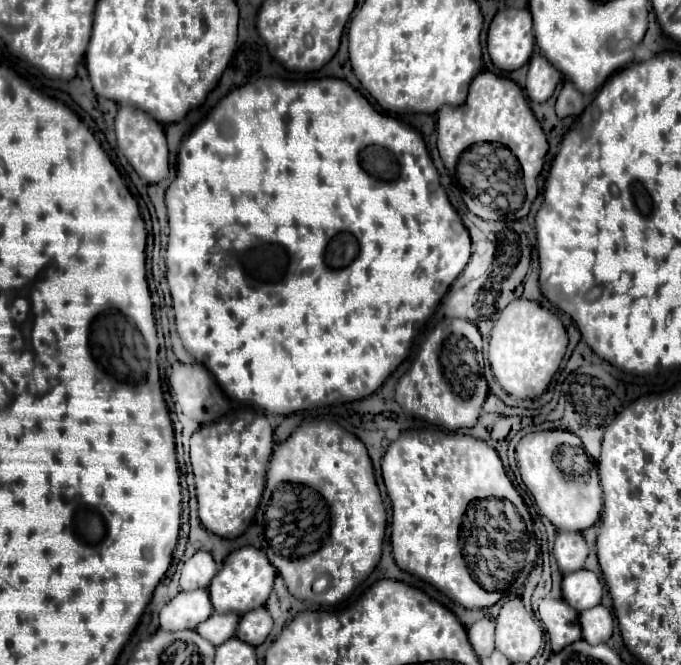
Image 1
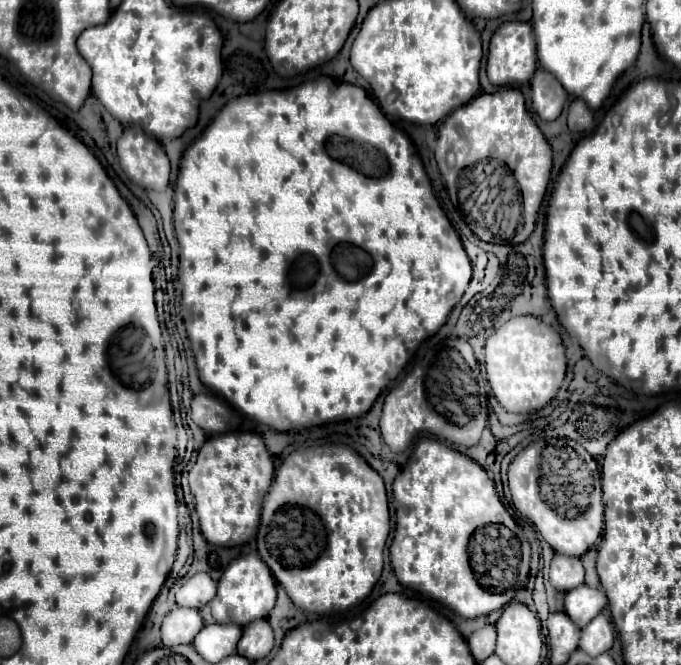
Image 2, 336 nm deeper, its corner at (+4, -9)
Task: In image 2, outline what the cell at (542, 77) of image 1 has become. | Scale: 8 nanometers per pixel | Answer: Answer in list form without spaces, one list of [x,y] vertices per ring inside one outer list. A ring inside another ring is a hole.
[[[538,68],[534,78],[532,78],[532,108],[534,112],[546,120],[546,122],[554,122],[564,104],[566,104],[566,90],[562,88],[562,84],[546,70]]]

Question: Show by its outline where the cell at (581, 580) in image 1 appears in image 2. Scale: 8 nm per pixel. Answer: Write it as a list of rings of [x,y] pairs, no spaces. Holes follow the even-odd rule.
[[[586,584],[566,592],[566,614],[572,618],[572,622],[578,628],[584,628],[594,616],[602,612],[602,608],[608,604],[606,594],[600,588],[590,588]]]

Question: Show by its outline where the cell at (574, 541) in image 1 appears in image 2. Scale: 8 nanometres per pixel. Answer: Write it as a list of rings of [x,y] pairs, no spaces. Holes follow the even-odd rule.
[[[554,554],[550,566],[550,584],[560,592],[568,592],[584,584],[584,568],[580,558]]]

